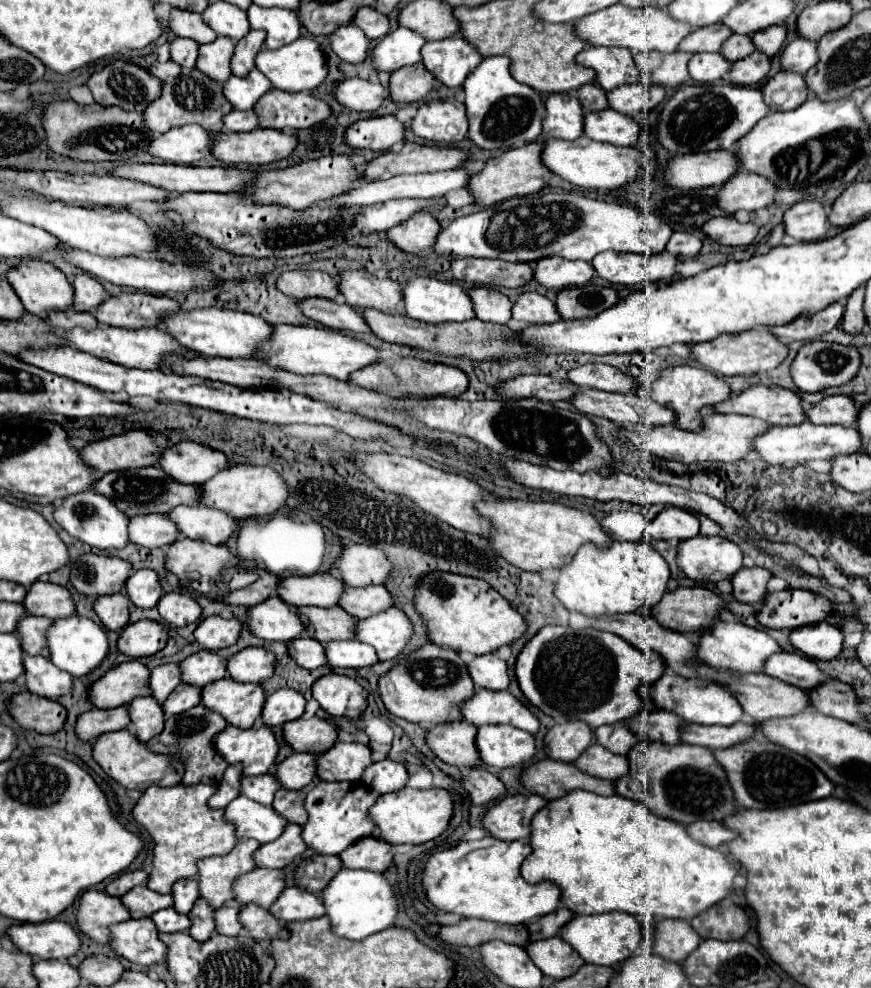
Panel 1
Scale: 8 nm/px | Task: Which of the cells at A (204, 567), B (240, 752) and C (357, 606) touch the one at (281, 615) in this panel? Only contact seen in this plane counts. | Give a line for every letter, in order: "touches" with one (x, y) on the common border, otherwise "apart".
A: apart
B: apart
C: apart

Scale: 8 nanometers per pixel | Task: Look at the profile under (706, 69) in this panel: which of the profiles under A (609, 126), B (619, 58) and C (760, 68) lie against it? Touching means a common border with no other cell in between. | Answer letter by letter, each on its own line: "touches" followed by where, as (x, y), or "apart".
A: apart
B: apart
C: touches (729, 71)

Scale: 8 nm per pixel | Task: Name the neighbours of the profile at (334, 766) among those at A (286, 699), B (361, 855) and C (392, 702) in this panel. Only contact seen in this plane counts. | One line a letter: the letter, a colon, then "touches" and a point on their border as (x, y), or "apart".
A: apart
B: apart
C: apart

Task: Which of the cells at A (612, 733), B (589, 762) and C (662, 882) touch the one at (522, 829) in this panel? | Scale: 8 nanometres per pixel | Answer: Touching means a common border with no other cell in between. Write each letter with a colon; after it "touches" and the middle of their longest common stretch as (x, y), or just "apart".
A: apart
B: apart
C: touches (532, 820)

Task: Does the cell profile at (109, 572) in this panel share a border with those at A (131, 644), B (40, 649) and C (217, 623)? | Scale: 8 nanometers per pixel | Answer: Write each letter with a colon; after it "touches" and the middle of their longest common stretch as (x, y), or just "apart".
A: apart
B: apart
C: apart

